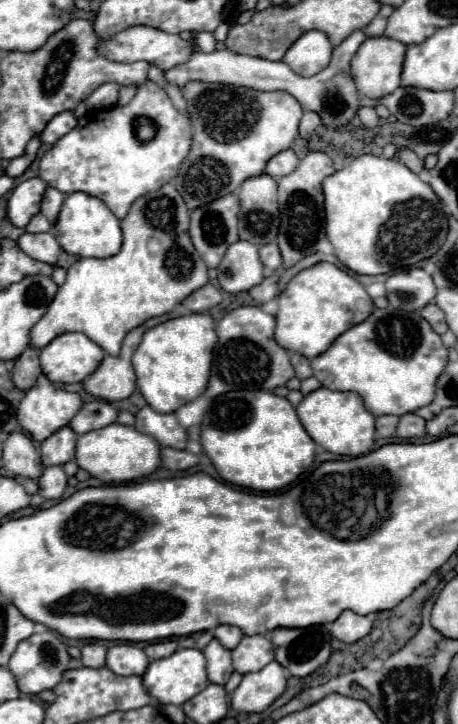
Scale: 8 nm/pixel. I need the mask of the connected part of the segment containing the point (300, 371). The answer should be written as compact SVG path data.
M291 354L291 364L293 364L295 376L297 376L299 380L305 380L305 378L313 376L313 370L311 370L309 360L307 360L305 356L301 356L301 354Z

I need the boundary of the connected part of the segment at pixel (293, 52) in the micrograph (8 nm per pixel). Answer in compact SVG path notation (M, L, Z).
M305 32L283 56L283 62L299 76L315 76L331 60L331 44L323 32Z

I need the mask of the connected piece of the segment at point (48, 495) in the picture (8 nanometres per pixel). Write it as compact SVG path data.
M51 466L43 470L39 478L39 494L45 500L61 500L65 488L67 488L67 476L61 466Z

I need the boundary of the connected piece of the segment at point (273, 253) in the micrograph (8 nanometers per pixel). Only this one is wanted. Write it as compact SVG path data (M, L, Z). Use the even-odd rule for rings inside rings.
M265 244L259 248L259 256L263 260L263 264L271 270L277 270L281 264L283 264L283 258L281 258L281 250L277 244Z

